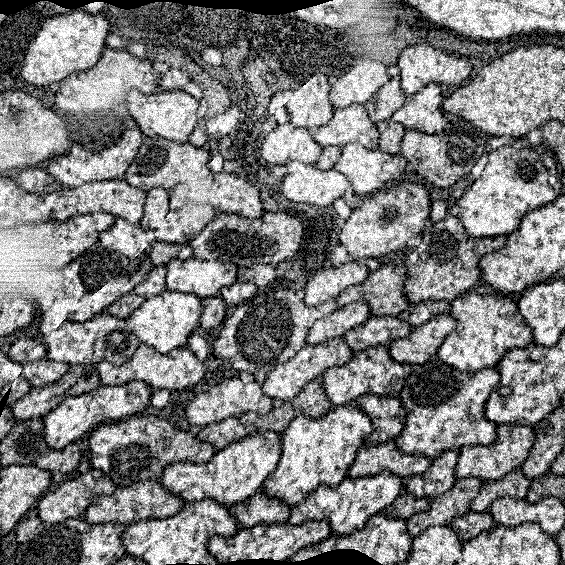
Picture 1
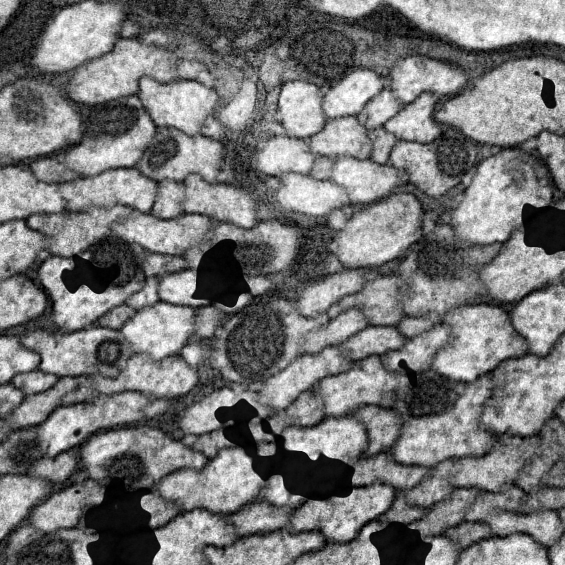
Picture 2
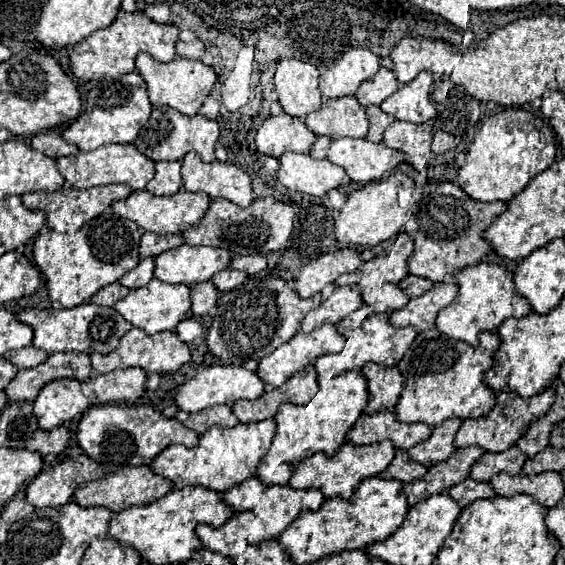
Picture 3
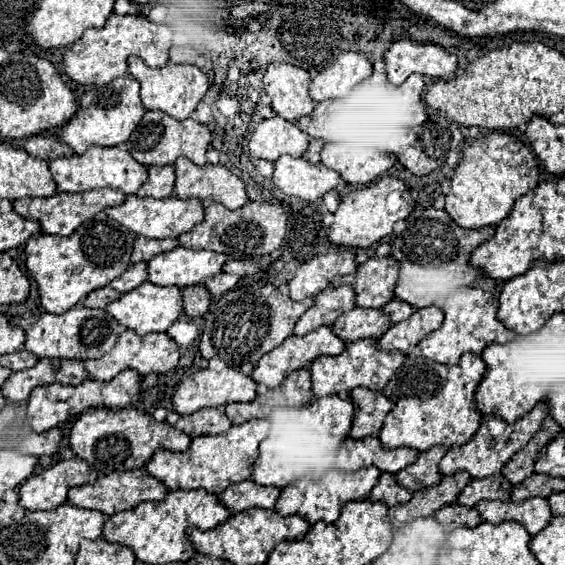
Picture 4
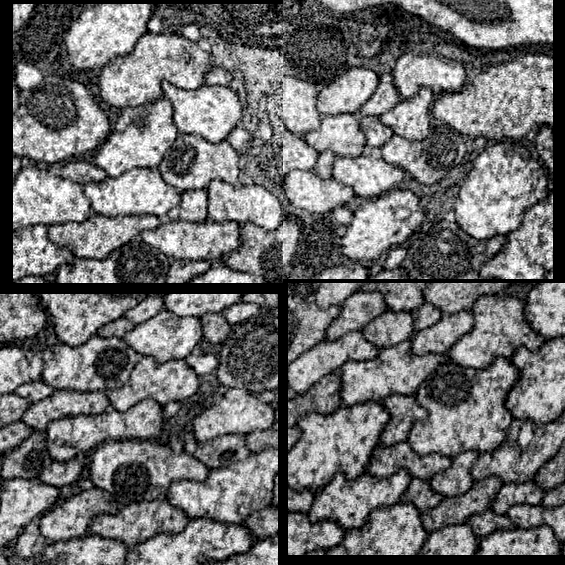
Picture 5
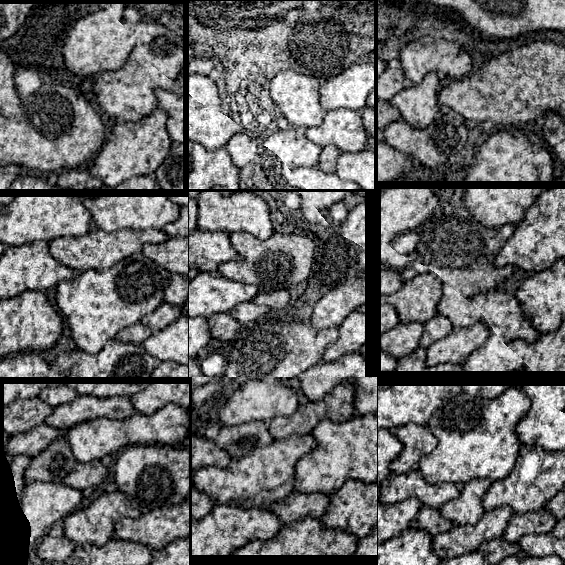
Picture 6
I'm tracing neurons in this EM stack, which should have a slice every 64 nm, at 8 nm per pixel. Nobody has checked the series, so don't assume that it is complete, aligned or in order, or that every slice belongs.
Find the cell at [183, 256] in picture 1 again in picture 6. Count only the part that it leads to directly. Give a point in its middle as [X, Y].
[182, 286]

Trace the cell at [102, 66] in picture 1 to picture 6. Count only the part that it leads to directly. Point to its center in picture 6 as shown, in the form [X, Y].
[129, 95]

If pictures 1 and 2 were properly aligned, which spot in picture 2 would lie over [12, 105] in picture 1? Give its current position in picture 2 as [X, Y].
[22, 95]

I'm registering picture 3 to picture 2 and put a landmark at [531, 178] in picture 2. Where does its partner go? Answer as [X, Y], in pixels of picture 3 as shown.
[533, 138]

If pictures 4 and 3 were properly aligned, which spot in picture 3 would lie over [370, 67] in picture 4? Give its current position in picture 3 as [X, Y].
[382, 63]

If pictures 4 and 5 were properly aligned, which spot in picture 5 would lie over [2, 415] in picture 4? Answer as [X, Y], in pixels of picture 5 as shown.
[18, 447]

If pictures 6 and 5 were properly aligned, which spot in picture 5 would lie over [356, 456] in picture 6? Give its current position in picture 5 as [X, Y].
[347, 447]

